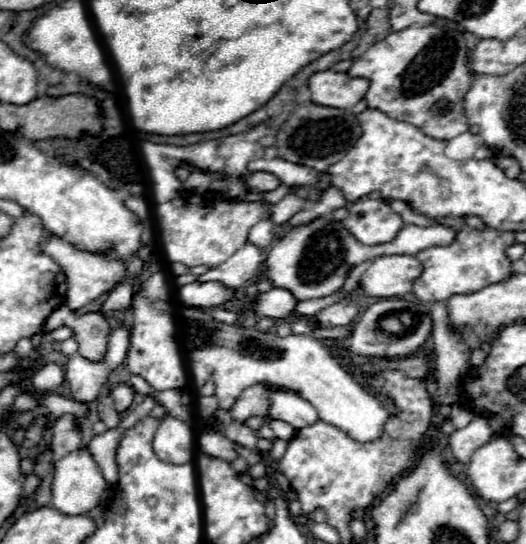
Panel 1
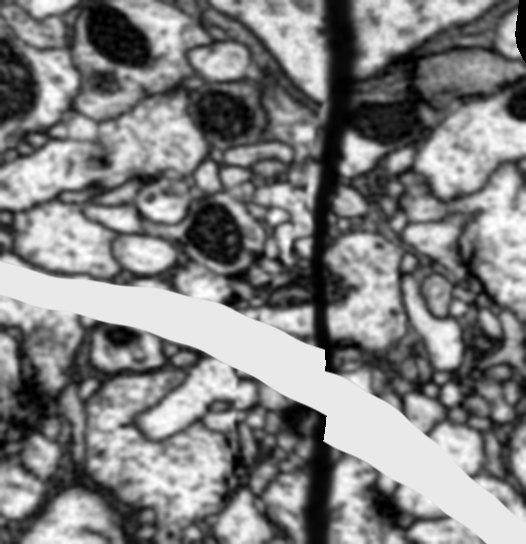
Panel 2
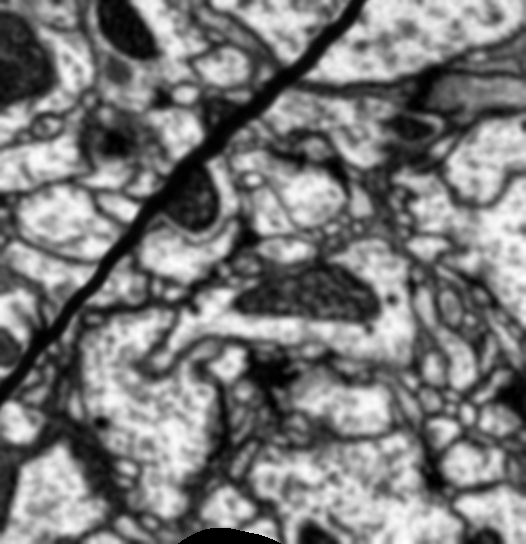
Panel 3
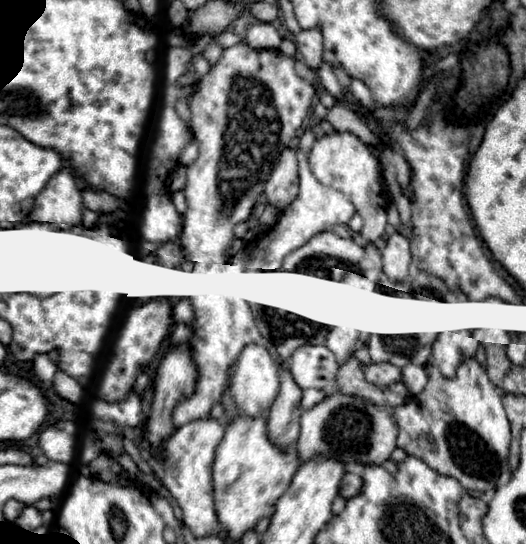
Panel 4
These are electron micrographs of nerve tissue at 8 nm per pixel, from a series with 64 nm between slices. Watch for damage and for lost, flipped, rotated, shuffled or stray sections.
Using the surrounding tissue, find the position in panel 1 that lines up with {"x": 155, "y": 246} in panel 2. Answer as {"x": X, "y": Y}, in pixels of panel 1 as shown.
{"x": 384, "y": 264}

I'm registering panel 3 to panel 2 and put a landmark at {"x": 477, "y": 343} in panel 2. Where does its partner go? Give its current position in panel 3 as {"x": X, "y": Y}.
{"x": 496, "y": 362}

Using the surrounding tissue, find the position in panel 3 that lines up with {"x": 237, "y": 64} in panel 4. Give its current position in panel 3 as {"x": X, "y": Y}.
{"x": 393, "y": 322}

